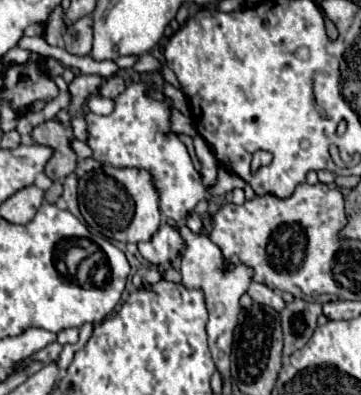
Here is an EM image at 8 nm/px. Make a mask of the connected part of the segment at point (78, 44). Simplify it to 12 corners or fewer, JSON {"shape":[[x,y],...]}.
{"shape":[[93,17],[67,25],[65,49],[89,55],[93,41]]}

